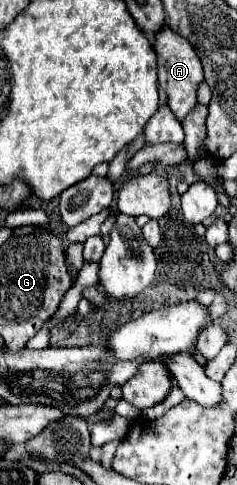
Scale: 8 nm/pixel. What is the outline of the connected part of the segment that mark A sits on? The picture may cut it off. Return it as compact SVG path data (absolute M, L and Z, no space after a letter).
M164 26L156 32L156 44L154 44L156 56L158 56L158 84L168 96L168 106L172 108L174 116L182 120L194 106L196 106L196 88L204 80L202 62L192 48L192 44L182 38L178 32L174 32L170 26Z

